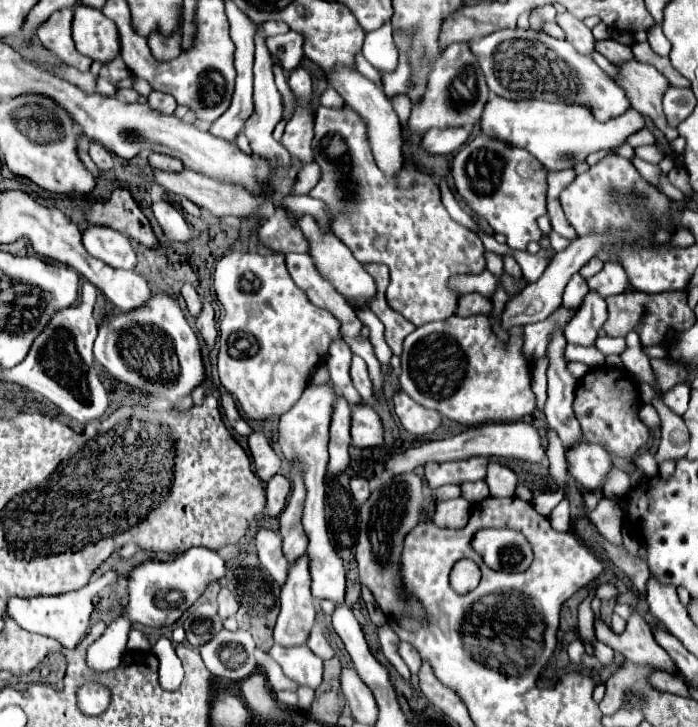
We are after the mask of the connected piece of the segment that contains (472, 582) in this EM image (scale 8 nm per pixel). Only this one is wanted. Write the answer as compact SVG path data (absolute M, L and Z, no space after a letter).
M461 559L451 570L450 584L453 591L465 595L479 585L479 577L481 577L481 571L478 565L470 559Z

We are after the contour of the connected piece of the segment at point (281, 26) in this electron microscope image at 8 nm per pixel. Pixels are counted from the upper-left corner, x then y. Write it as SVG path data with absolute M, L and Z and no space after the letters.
M265 21L263 25L261 25L261 29L263 29L263 33L269 37L269 35L281 35L281 33L287 33L289 31L289 27L285 25L285 23L281 23L281 21Z

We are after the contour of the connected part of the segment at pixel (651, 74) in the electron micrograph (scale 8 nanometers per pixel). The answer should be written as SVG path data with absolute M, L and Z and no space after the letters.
M631 59L631 63L621 63L615 67L617 67L617 75L613 77L613 81L623 87L631 107L651 117L653 123L665 133L667 141L677 139L679 133L667 127L665 113L661 107L661 97L669 87L667 79L653 65L641 63L637 59Z

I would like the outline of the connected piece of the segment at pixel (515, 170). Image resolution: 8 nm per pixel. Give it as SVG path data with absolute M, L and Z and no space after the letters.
M477 135L461 147L451 161L455 191L463 197L469 209L489 221L495 233L507 237L507 245L525 251L529 241L541 239L537 219L545 215L545 167L529 155L529 151L513 147L501 139Z

